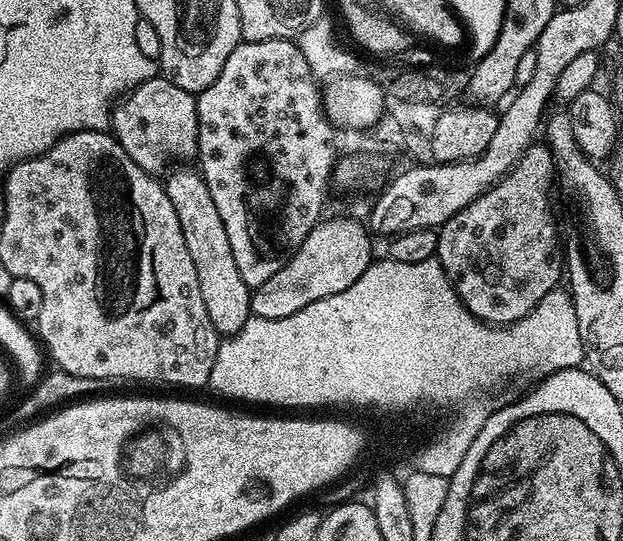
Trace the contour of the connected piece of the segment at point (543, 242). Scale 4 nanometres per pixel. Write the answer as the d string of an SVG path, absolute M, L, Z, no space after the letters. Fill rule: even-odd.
M533 142L518 158L516 165L494 187L488 188L478 198L474 198L474 202L470 202L470 206L458 210L458 214L454 214L454 218L450 218L445 224L440 225L436 238L435 259L439 260L440 265L446 270L458 298L468 307L470 314L476 316L477 320L483 320L485 324L495 324L497 326L514 324L526 314L530 314L534 310L534 306L538 306L538 302L542 298L546 298L546 294L550 294L552 289L561 283L562 252L560 256L560 232L556 229L556 216L552 213L552 180L554 184L554 177L557 172L558 161L552 155L552 149L548 147L547 143Z

